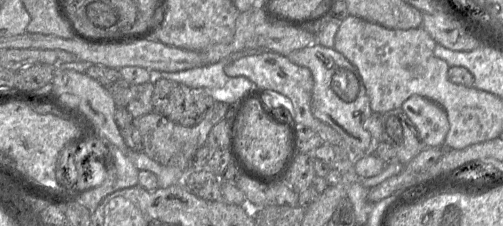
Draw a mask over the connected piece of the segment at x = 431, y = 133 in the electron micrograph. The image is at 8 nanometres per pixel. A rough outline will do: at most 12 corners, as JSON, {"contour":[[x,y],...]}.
{"contour":[[412,95],[401,106],[425,147],[441,147],[447,114]]}

